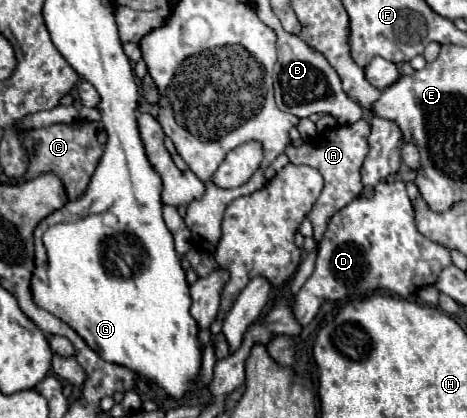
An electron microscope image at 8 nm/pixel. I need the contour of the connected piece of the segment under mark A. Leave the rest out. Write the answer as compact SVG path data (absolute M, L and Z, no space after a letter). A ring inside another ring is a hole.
M360 120L360 122L354 122L352 126L336 126L332 130L326 130L320 136L304 142L300 148L294 148L294 146L286 148L286 156L290 158L292 164L308 164L308 166L316 168L324 178L322 194L310 210L310 222L314 226L316 246L320 244L320 238L322 238L332 214L342 210L348 202L352 202L354 198L358 198L362 194L360 168L368 154L368 134L370 134L370 124L366 120Z

